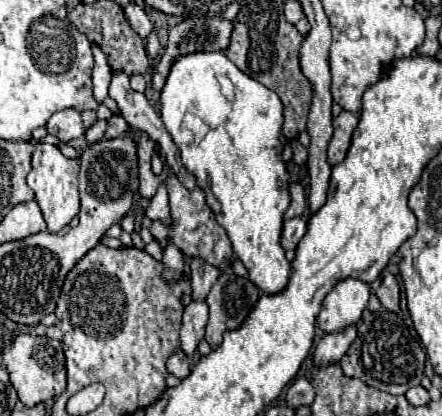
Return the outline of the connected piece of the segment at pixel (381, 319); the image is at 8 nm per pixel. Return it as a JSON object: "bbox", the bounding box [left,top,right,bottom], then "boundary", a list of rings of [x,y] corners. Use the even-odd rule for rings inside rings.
{"bbox":[340,312,426,394],"boundary":[[[366,312],[358,324],[358,338],[352,342],[340,364],[344,374],[364,380],[368,386],[386,390],[390,394],[406,394],[412,386],[418,386],[424,376],[426,354],[422,344],[412,338],[404,320],[394,312]]]}

